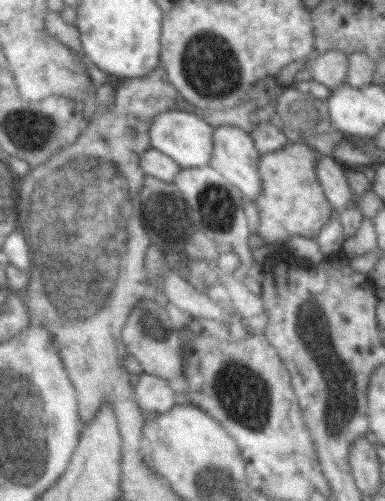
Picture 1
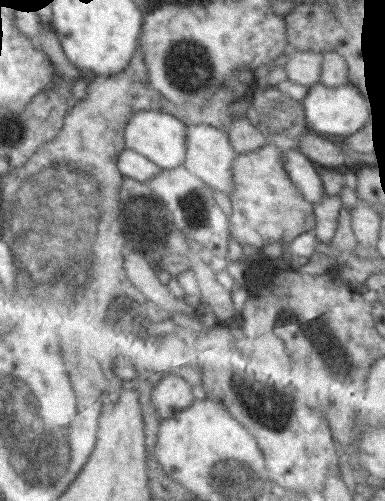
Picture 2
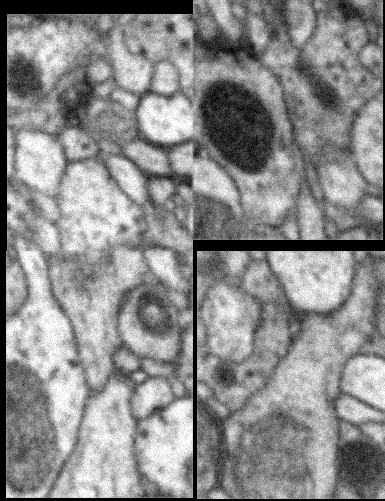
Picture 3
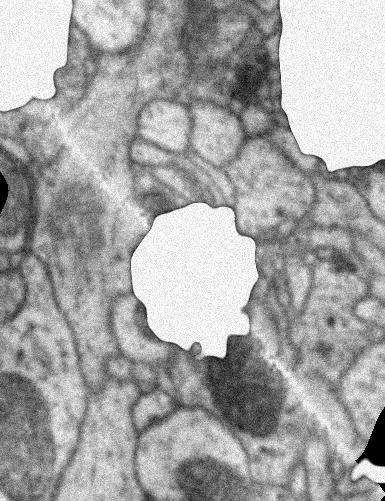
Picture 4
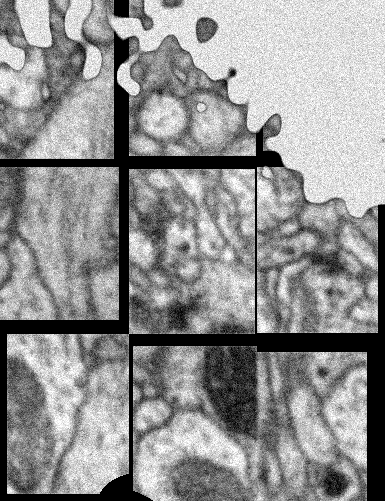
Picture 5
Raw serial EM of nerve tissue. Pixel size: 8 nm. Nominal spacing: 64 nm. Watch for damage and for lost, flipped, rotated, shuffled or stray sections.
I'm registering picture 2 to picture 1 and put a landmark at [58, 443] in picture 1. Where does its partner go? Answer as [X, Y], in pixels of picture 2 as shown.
[79, 441]

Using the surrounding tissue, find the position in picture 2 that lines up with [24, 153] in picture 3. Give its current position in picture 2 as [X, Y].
[189, 142]

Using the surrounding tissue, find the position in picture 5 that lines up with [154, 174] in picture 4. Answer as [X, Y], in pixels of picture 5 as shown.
[157, 182]

